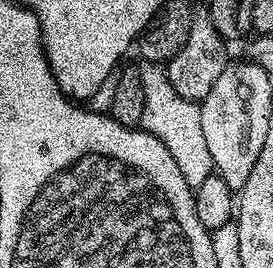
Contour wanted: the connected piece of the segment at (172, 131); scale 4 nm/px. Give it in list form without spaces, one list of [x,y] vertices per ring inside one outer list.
[[[146,63],[141,69],[144,82],[145,106],[140,127],[162,140],[169,152],[172,152],[181,174],[193,188],[214,173],[212,156],[202,134],[200,108],[194,99],[185,99],[173,88],[168,80],[167,71],[158,63]]]

